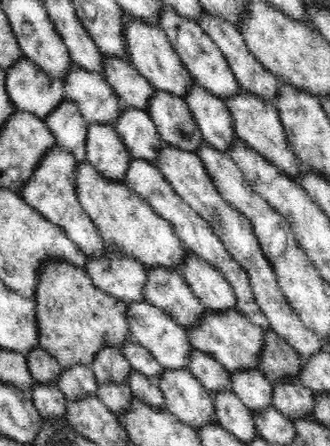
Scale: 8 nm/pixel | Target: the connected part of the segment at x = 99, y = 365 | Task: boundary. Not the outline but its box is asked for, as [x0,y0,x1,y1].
[91,346,133,385]

